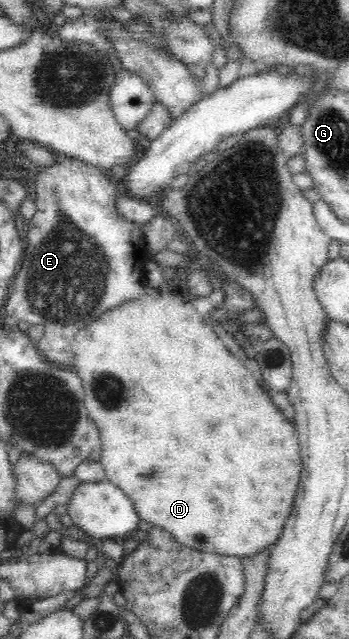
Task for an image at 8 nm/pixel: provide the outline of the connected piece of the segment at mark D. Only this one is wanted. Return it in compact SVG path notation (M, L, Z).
M168 287L151 296L145 293L137 300L105 312L99 320L92 320L75 333L74 339L72 351L75 358L71 368L81 377L85 408L100 432L102 451L98 461L103 466L106 481L115 484L131 500L139 520L169 532L178 544L207 554L235 556L243 560L261 551L270 551L277 544L286 520L291 516L301 483L303 460L294 423L285 417L270 395L263 393L264 389L261 389L249 369L225 347L212 326L205 323L204 317L193 309L189 298L178 289Z

